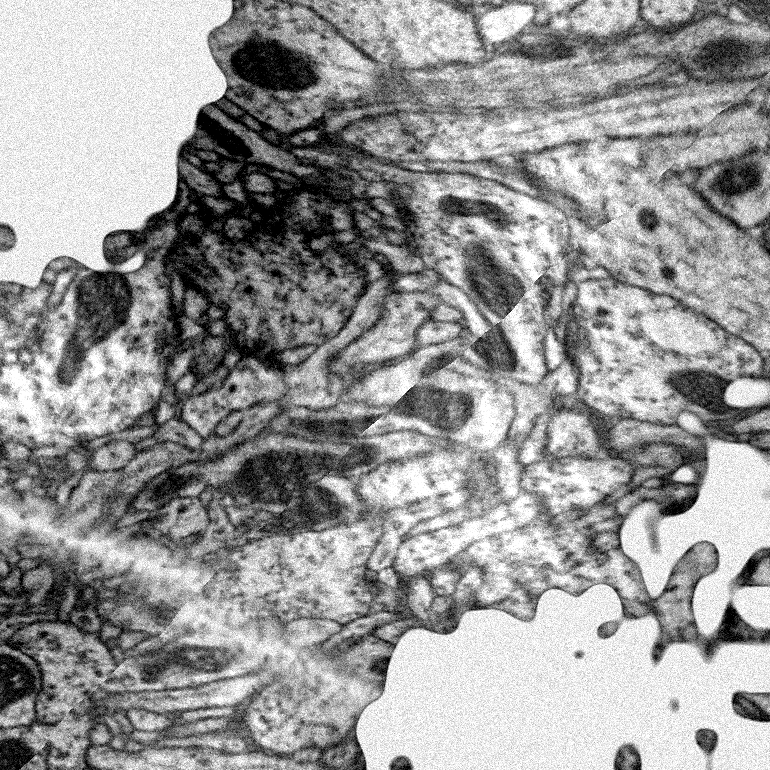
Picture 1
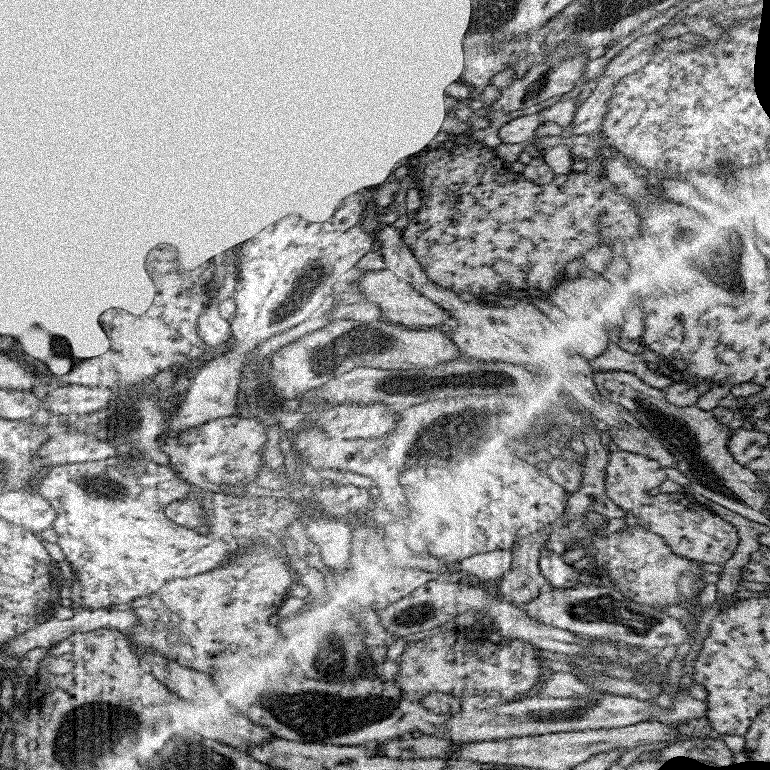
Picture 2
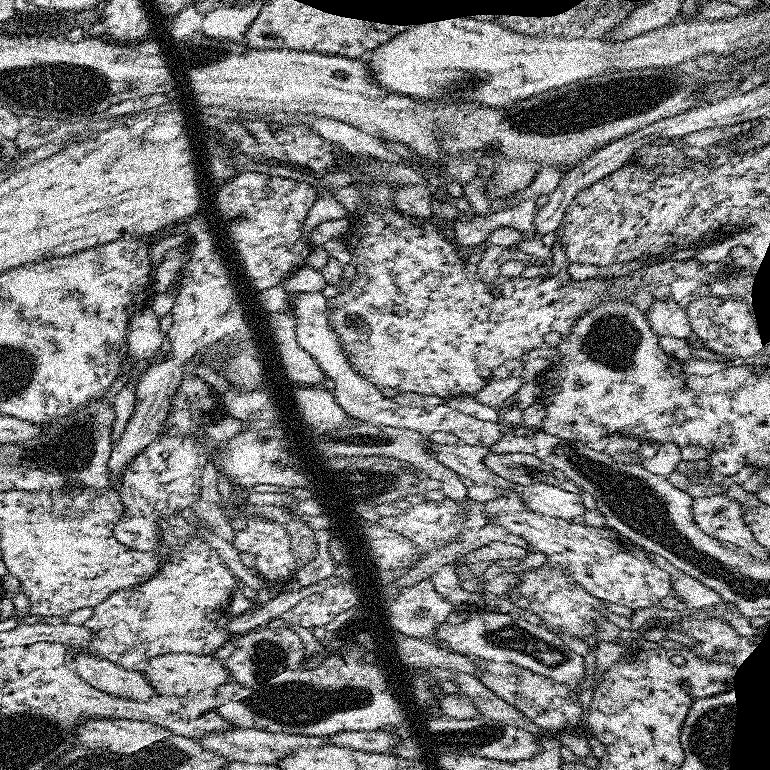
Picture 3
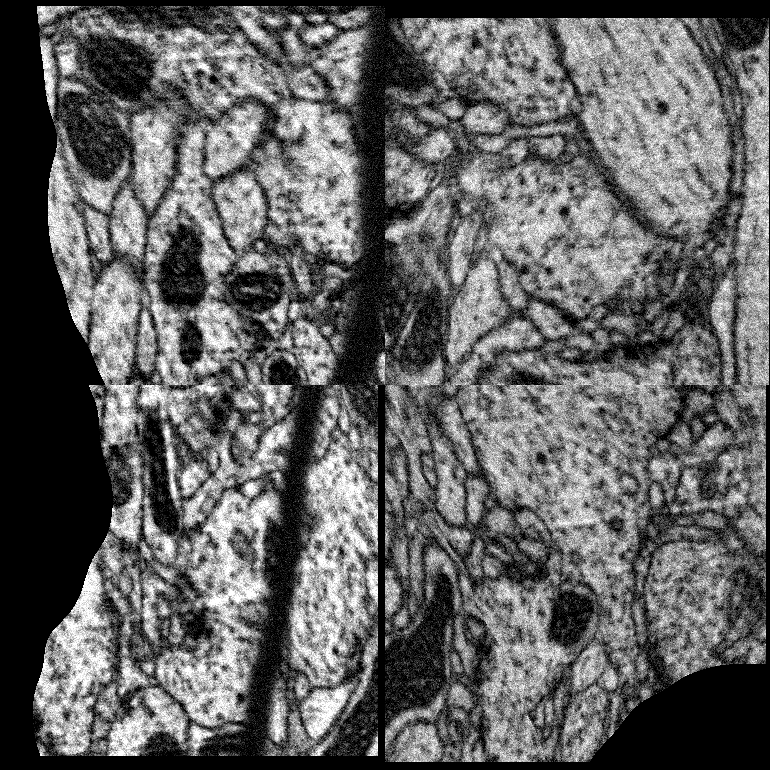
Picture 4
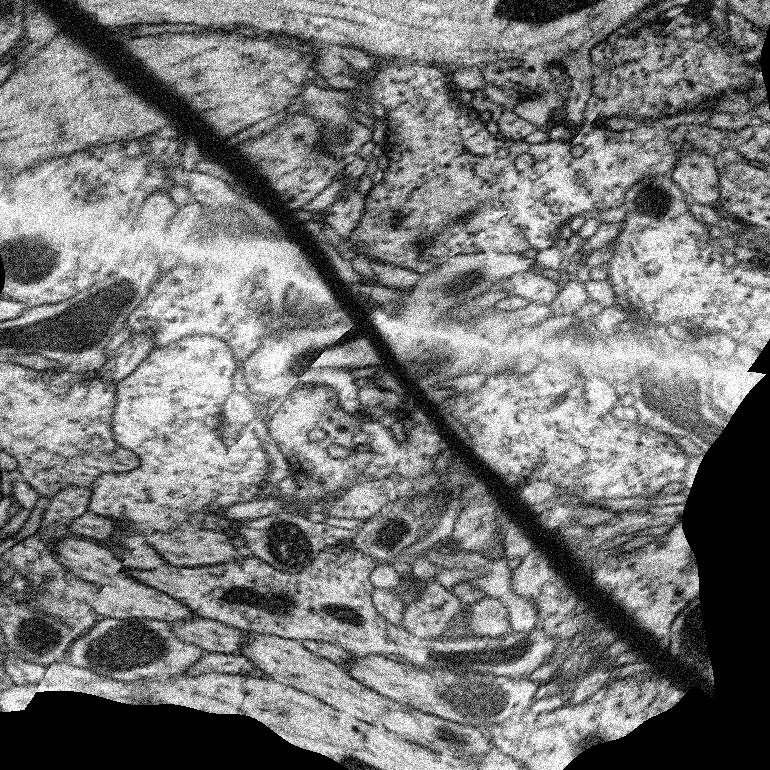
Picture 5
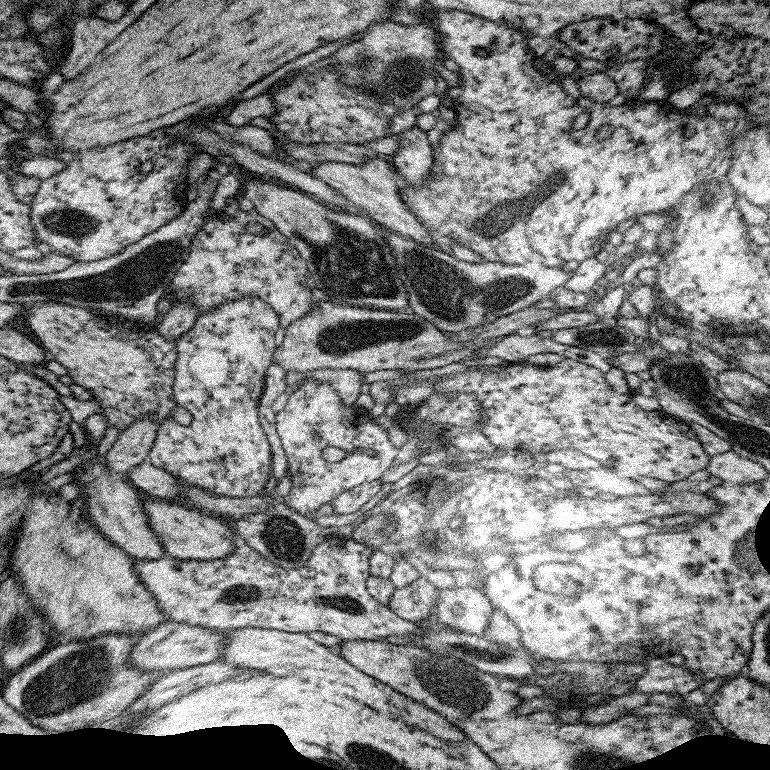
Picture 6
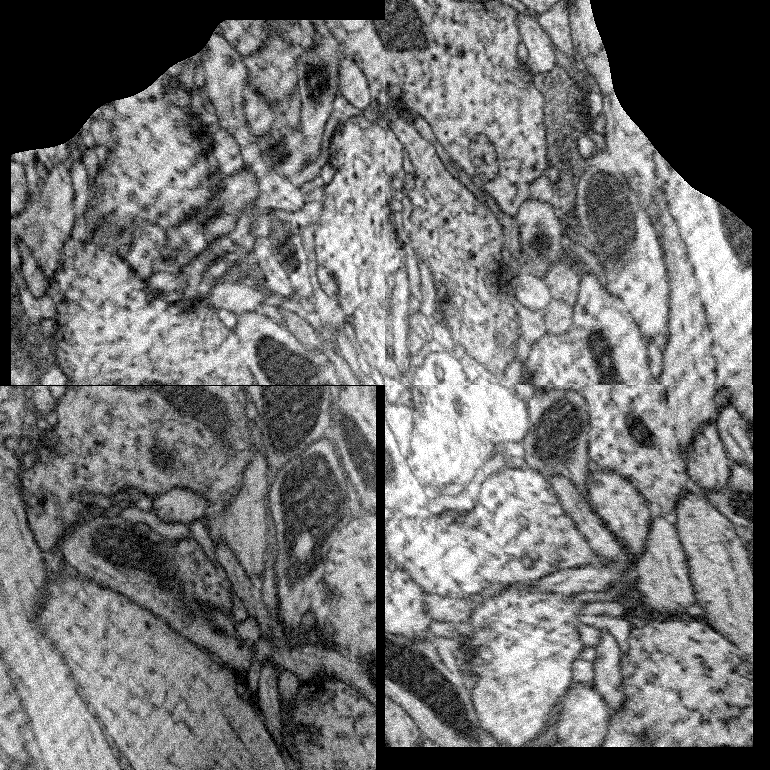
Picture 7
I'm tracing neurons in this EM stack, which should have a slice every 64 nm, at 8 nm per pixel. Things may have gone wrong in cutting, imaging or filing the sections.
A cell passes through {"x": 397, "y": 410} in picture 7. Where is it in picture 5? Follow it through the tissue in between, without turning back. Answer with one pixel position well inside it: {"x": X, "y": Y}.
{"x": 347, "y": 393}

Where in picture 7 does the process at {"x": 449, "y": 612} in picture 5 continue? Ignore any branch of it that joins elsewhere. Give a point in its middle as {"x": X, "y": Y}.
{"x": 563, "y": 280}

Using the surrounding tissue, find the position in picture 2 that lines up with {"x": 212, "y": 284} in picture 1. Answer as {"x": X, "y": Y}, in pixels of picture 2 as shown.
{"x": 572, "y": 236}

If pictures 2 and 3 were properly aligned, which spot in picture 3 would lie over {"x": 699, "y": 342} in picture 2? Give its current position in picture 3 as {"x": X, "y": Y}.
{"x": 601, "y": 425}

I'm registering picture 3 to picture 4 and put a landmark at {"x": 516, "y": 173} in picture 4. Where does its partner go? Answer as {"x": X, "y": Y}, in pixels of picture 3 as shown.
{"x": 198, "y": 284}

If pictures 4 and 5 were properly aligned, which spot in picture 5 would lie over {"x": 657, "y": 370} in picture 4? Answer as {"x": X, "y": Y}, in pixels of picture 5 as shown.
{"x": 407, "y": 123}

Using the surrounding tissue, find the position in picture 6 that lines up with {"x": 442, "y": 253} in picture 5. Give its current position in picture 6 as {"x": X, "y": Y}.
{"x": 509, "y": 240}

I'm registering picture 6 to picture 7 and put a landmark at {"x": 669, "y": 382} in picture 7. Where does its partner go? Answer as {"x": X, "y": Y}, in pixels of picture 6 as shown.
{"x": 293, "y": 640}

